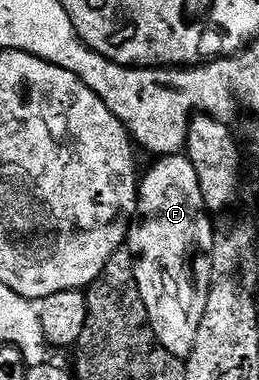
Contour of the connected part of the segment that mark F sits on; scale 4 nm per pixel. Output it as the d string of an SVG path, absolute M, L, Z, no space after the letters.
M178 153L153 162L138 182L136 213L128 227L126 246L136 253L136 283L142 304L146 304L148 325L166 352L184 360L194 348L198 324L206 312L212 260L205 251L216 236L191 160Z

